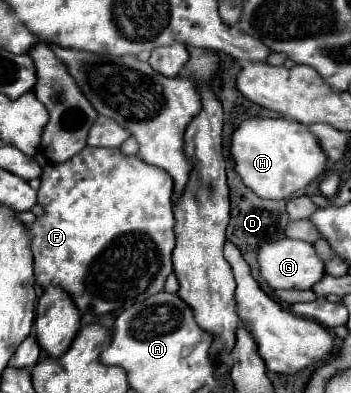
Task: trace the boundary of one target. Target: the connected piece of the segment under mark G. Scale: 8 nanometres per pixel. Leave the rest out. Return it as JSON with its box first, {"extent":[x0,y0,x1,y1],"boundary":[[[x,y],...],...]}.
{"extent":[259,238,325,290],"boundary":[[[279,238],[279,242],[267,242],[267,246],[261,246],[259,270],[273,290],[279,290],[279,288],[309,290],[313,288],[315,282],[319,282],[325,276],[325,264],[317,256],[315,246],[303,240],[293,240],[293,238]]]}

